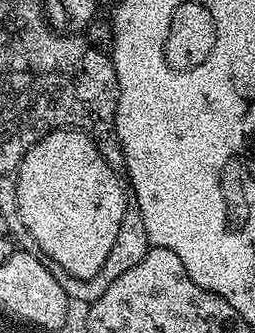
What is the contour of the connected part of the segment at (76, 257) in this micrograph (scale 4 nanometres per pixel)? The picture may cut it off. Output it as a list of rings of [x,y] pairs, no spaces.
[[[65,128],[63,130],[52,131],[47,137],[40,139],[24,154],[21,158],[20,165],[17,168],[17,183],[16,183],[16,204],[19,206],[20,221],[23,222],[26,234],[35,239],[37,248],[50,262],[53,262],[59,269],[60,267],[71,277],[78,282],[90,282],[95,279],[99,273],[105,268],[105,263],[113,254],[113,250],[118,246],[125,219],[125,208],[127,206],[127,191],[124,182],[119,179],[120,174],[116,168],[110,166],[101,151],[96,145],[96,140],[84,130],[80,128]]]

